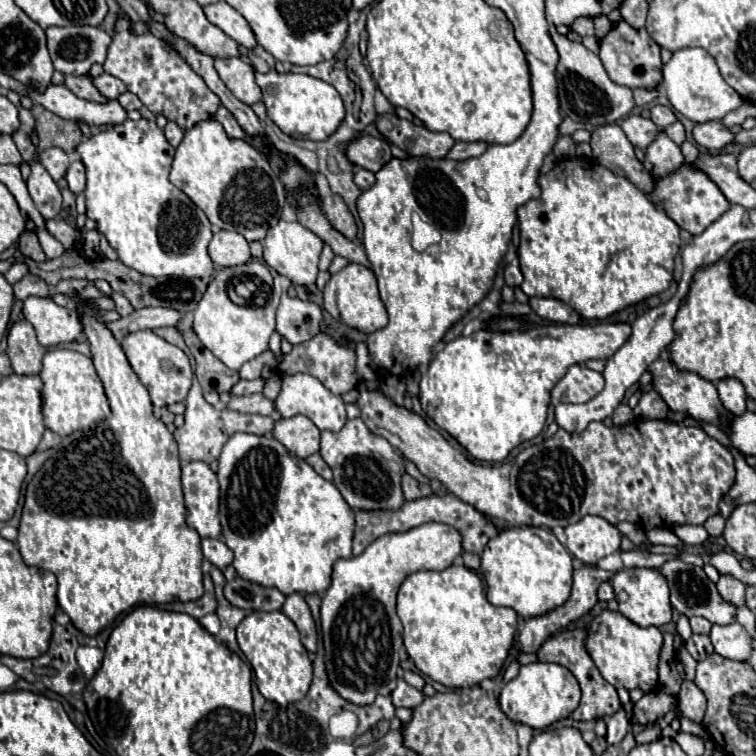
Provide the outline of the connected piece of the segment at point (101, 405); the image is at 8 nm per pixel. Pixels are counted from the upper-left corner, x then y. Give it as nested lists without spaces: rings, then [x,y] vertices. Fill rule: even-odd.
[[[70,349],[50,351],[44,355],[44,367],[40,371],[40,377],[44,381],[44,387],[42,387],[44,425],[50,431],[58,433],[60,437],[68,437],[74,431],[90,427],[110,415],[102,381],[90,357]]]

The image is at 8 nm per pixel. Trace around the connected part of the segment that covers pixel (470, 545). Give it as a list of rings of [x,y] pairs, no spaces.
[[[446,493],[442,497],[428,495],[422,499],[404,501],[404,505],[400,509],[394,509],[394,511],[356,511],[354,555],[360,555],[372,541],[376,541],[378,537],[382,537],[386,533],[402,533],[402,531],[408,531],[412,527],[424,525],[428,521],[446,523],[446,525],[452,525],[454,529],[458,529],[458,533],[462,535],[462,551],[472,551],[478,555],[484,551],[488,539],[498,533],[496,525],[492,523],[492,519],[488,515],[476,511],[472,505],[460,501],[456,495],[452,495],[452,493]]]

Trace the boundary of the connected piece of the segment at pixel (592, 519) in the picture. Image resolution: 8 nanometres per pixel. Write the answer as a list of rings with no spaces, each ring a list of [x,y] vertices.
[[[586,515],[582,521],[568,525],[564,531],[568,551],[588,565],[594,565],[598,559],[620,549],[620,531],[596,515]]]

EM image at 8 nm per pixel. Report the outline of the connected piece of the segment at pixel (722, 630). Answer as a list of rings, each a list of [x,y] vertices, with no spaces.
[[[728,623],[728,625],[714,625],[710,631],[712,645],[718,655],[732,659],[732,661],[748,661],[752,647],[752,637],[746,633],[746,629],[740,623]]]

